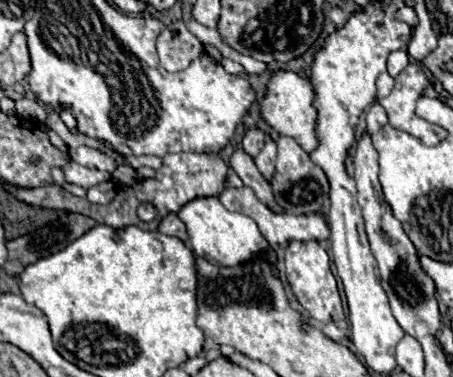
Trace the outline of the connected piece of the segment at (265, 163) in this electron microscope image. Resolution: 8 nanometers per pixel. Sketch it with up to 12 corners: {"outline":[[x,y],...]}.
{"outline":[[266,141],[254,159],[266,181],[272,179],[276,163],[276,143]]}

